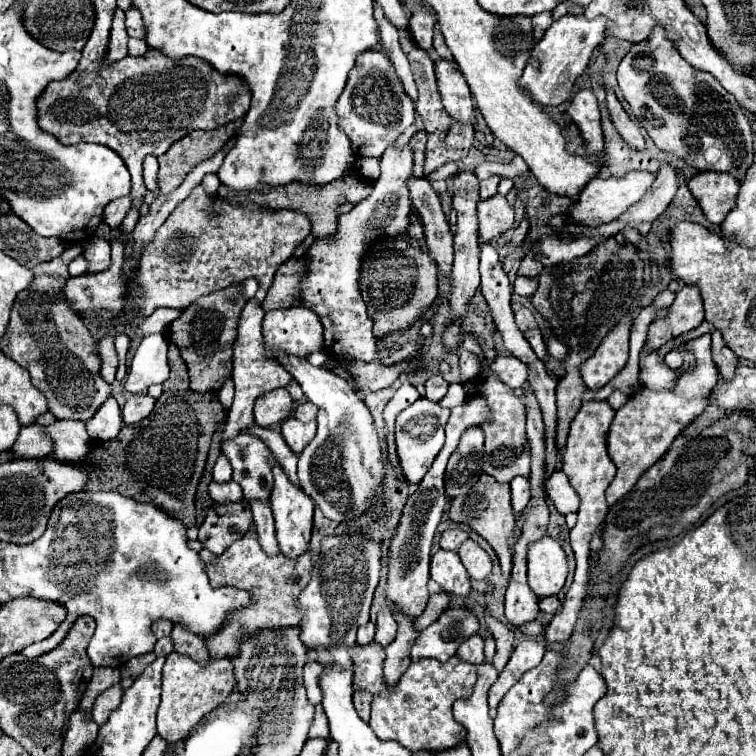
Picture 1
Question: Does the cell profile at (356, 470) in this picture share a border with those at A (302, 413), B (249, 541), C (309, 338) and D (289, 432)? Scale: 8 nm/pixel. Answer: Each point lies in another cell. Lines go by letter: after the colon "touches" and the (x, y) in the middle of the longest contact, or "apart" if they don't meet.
A: touches (317, 408)
B: apart
C: touches (291, 356)
D: touches (311, 439)

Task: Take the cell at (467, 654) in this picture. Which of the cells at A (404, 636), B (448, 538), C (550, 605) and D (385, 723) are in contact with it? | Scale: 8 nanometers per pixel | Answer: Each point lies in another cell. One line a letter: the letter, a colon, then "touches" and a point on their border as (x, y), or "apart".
A: apart
B: apart
C: apart
D: touches (465, 661)

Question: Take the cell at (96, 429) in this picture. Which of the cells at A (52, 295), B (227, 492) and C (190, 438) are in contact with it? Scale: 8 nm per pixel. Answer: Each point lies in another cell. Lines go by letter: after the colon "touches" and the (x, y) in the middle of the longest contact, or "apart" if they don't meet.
A: touches (99, 407)
B: apart
C: touches (109, 439)

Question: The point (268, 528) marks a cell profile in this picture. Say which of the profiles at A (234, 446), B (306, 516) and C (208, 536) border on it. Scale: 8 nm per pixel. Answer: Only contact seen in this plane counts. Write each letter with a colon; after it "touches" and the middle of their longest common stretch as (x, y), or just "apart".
A: touches (258, 498)
B: touches (274, 523)
C: touches (251, 513)

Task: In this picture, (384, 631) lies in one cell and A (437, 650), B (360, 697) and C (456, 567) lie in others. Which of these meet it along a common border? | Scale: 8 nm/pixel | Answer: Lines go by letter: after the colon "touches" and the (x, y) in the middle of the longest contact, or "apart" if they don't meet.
A: apart
B: apart
C: apart

